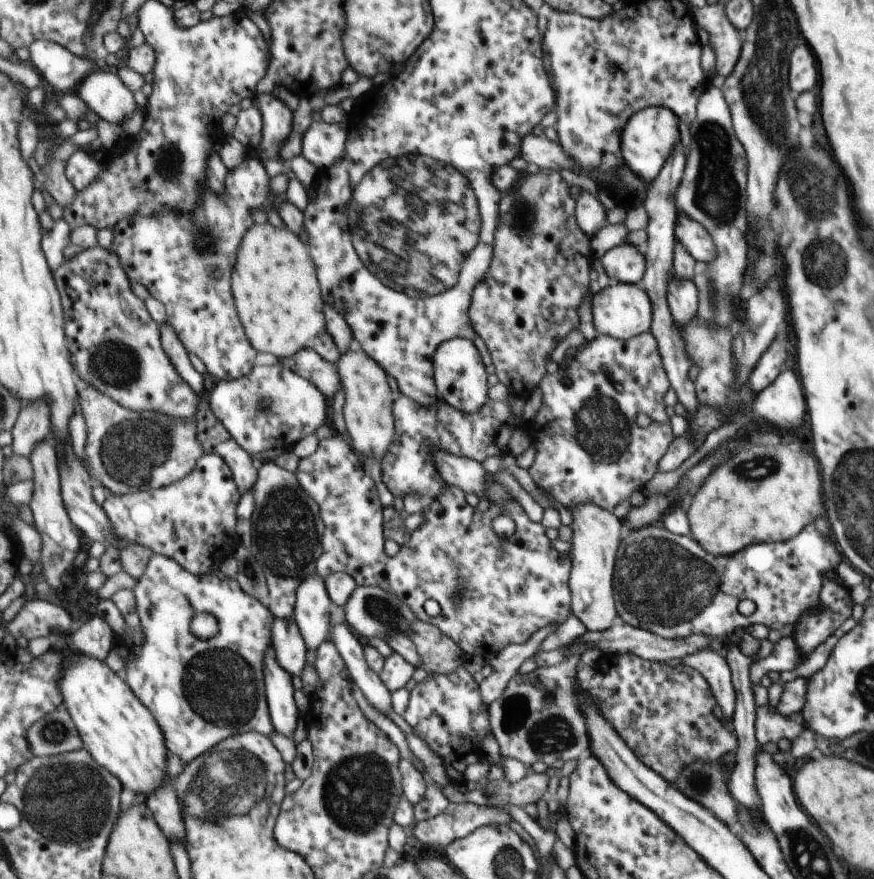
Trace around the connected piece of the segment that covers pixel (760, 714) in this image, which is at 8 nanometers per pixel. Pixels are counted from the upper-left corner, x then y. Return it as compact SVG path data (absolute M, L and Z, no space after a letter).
M767 706L757 707L754 710L754 737L759 746L777 742L785 738L791 743L793 738L797 738L804 729L805 722L802 716L792 714L785 718L775 710L771 711Z

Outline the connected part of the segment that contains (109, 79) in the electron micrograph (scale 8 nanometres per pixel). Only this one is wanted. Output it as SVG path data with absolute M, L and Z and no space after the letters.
M103 68L90 73L76 89L87 107L103 119L116 123L139 110L135 94L130 91L117 71Z

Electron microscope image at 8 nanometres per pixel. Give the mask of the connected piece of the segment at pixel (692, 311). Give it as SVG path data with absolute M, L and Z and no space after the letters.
M673 276L667 287L666 303L673 324L682 327L687 325L697 313L698 291L691 282L677 282Z

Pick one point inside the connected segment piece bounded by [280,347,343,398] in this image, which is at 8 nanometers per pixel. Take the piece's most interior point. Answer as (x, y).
(307, 362)

